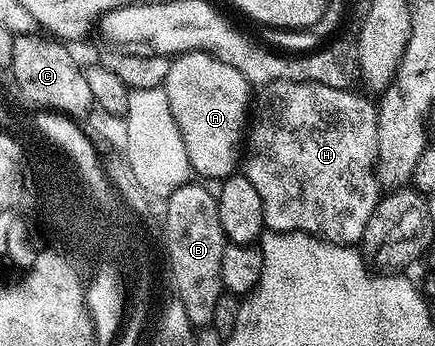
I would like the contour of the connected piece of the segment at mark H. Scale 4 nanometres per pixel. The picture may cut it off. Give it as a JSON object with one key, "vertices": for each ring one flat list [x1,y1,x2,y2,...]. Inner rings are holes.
{"vertices":[[281,80,271,82,258,91,253,102,253,117,249,122,249,137,245,142,246,157,242,159,241,170,247,175,249,184,257,188,261,195,261,208,265,208,264,227,271,232,293,232,299,230,302,234,312,234,324,242,335,242,339,246,355,246,362,243,365,224,369,224,369,216,373,216,375,205,381,197,381,187,375,178,375,161,377,160,377,124,379,111,374,101,355,94,354,89,342,90,329,88,316,82,290,82]]}

